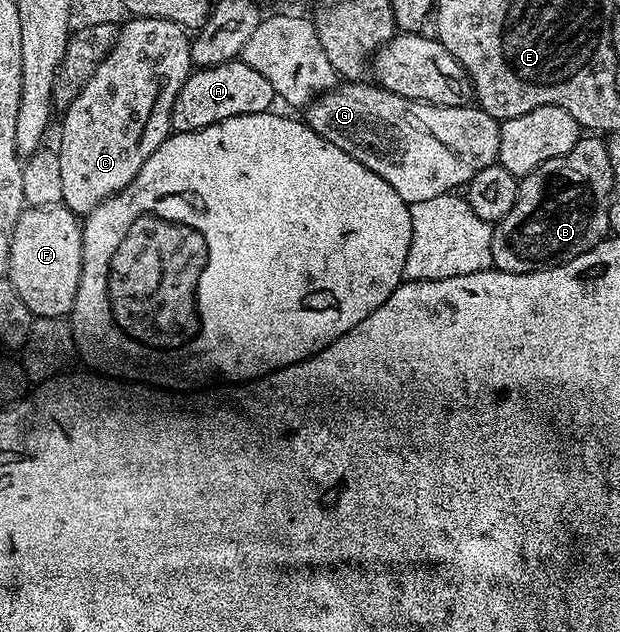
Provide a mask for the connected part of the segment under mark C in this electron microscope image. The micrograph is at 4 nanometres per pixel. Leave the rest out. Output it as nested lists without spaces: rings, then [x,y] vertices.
[[[134,16],[129,21],[123,30],[117,31],[114,46],[61,115],[62,131],[59,132],[56,143],[64,187],[61,205],[79,216],[89,214],[105,198],[120,193],[133,180],[136,172],[140,172],[144,160],[148,160],[148,156],[152,156],[152,152],[156,152],[156,148],[160,148],[160,144],[164,144],[164,140],[170,137],[170,117],[176,96],[192,72],[192,38],[187,27],[163,18]]]

